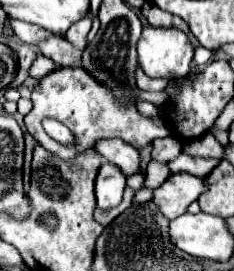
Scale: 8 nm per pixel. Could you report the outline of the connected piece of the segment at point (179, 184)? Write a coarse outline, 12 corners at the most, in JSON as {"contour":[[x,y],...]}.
{"contour":[[170,175],[152,201],[164,217],[186,213],[204,193],[202,177]]}

